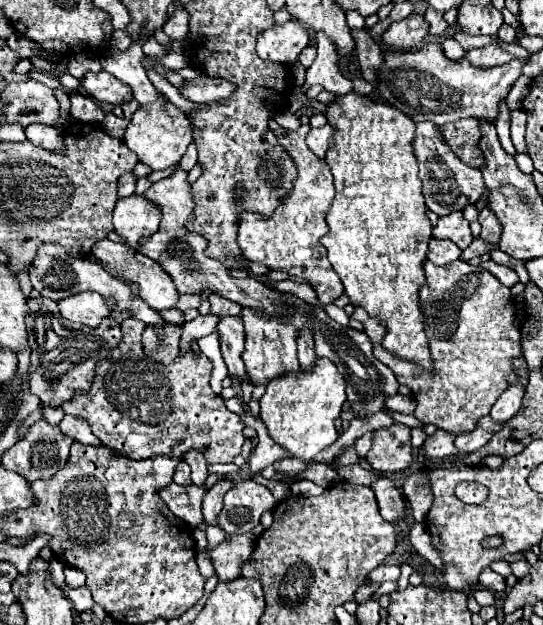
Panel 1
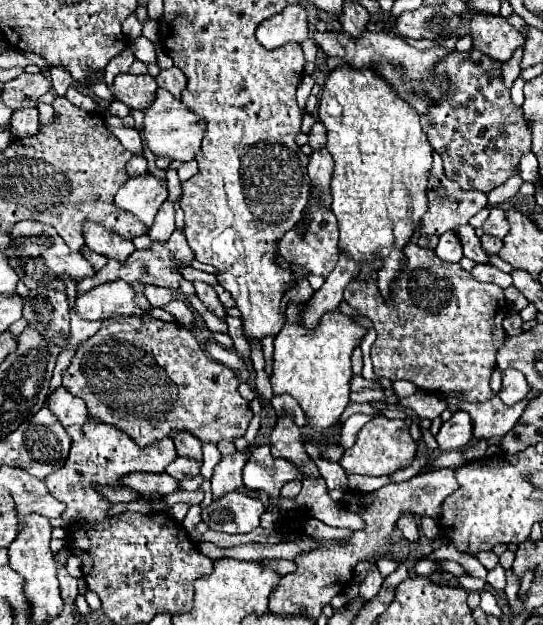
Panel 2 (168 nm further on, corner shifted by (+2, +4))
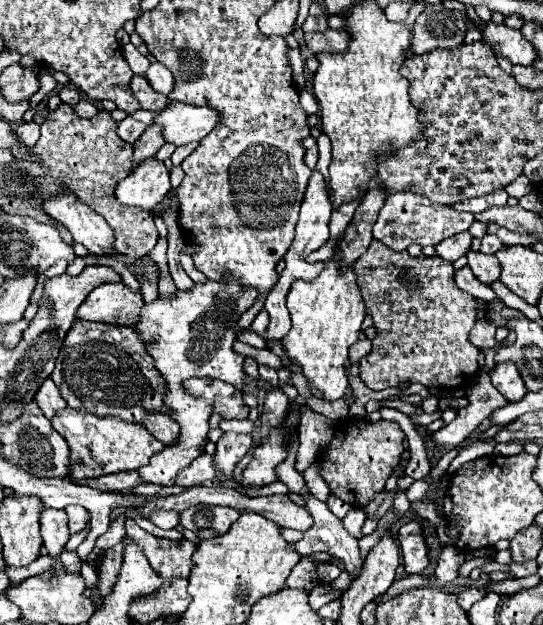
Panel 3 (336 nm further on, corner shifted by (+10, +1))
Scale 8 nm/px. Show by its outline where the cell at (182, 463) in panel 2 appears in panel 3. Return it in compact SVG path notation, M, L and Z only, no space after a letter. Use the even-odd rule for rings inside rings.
M208 453L196 457L186 469L182 469L176 475L176 485L180 487L192 487L192 485L202 485L208 479L216 477L216 469L212 465L212 457Z

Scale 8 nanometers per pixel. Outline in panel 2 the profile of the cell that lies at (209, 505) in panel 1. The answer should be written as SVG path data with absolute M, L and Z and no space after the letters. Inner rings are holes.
M236 450L230 456L222 456L222 460L214 468L212 476L212 496L214 500L222 498L222 494L228 494L242 486L242 468L250 458L250 450Z

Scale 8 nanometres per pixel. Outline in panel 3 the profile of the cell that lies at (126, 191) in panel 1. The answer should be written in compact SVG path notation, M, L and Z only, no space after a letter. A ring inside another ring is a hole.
M150 125L140 135L140 139L134 143L134 155L132 155L134 167L138 167L138 163L144 161L146 157L154 157L162 145L164 145L164 141L162 141L162 133L160 133L158 125Z

